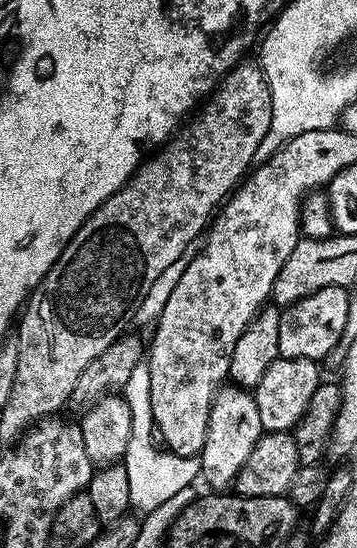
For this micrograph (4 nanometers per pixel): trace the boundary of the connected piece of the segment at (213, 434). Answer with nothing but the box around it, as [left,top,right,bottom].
[201,384,264,491]

